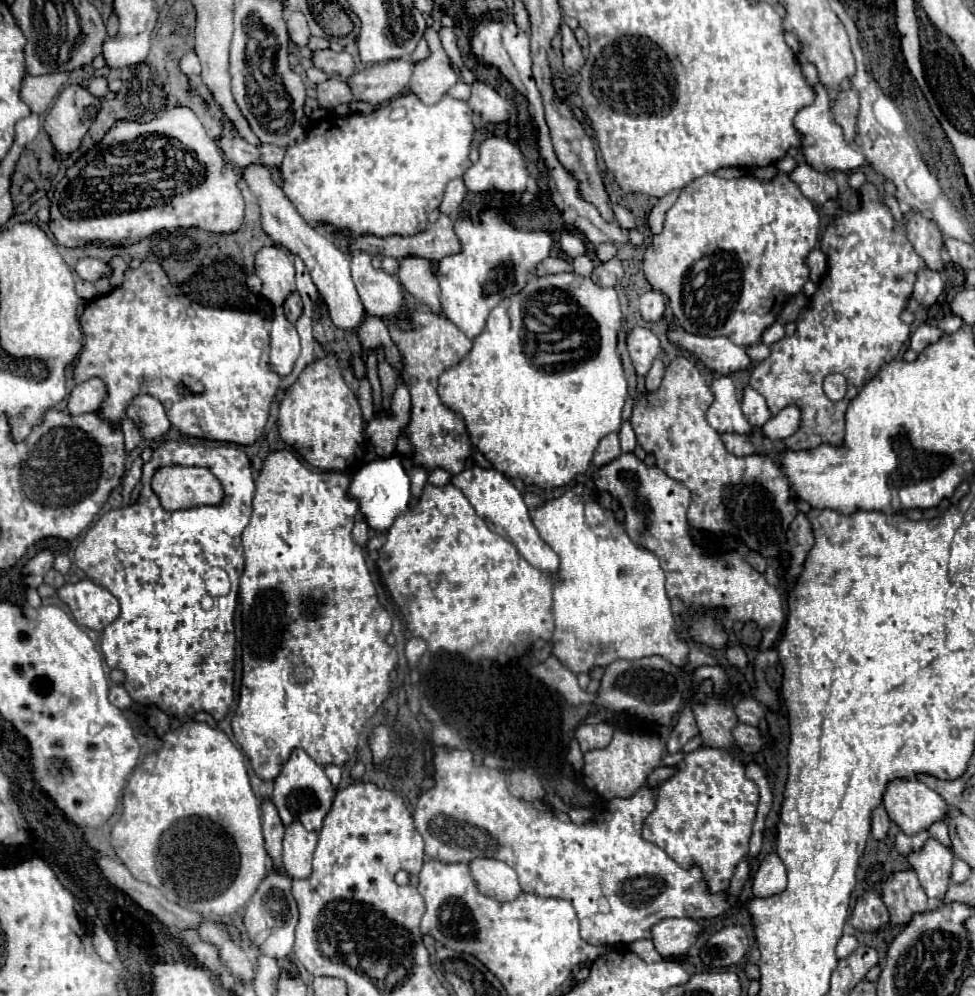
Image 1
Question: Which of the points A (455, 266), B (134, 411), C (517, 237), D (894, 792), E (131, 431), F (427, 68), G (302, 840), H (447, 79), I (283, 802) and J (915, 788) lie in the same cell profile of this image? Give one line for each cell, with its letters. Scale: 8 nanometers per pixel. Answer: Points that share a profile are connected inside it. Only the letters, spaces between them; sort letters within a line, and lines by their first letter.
A C
B
D J
E
F H
G
I

